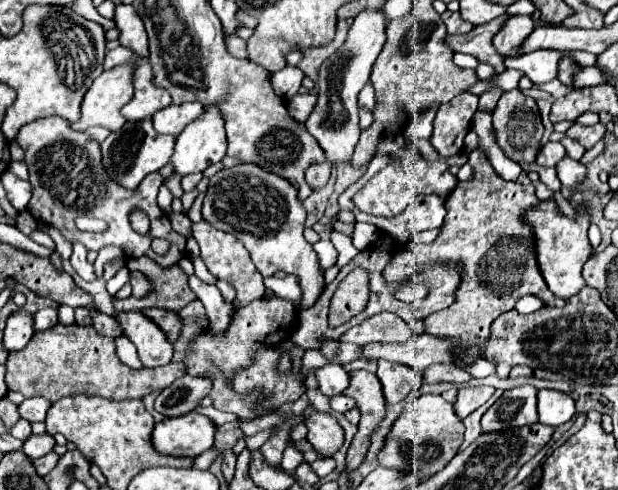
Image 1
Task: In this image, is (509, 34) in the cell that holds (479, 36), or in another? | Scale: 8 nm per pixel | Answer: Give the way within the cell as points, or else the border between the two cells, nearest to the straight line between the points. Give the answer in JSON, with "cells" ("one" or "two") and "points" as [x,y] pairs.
{"cells":"two","points":[[506,59],[496,51],[496,48],[493,46],[493,40],[495,39],[496,33],[500,31],[500,29],[502,29],[504,23],[511,16]]}

